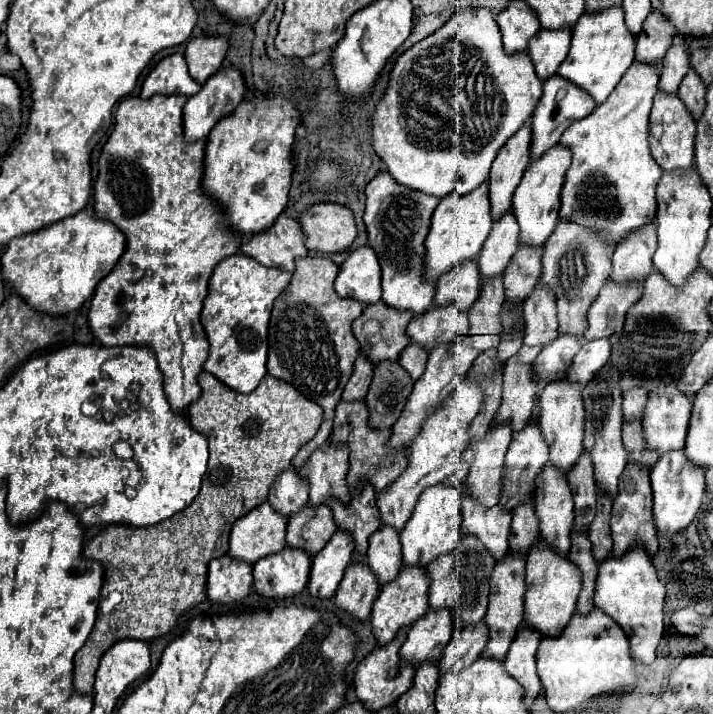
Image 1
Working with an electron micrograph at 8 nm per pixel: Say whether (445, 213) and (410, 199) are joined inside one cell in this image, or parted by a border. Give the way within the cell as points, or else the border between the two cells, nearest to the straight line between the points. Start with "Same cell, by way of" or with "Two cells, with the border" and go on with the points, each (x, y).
Two cells, with the border (435, 282), (425, 280), (424, 278), (425, 240), (430, 232), (432, 215), (440, 204), (441, 198)

